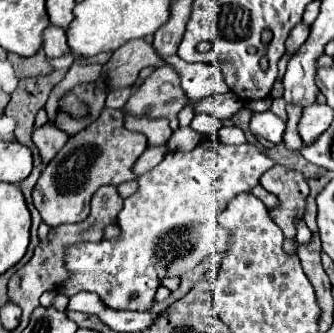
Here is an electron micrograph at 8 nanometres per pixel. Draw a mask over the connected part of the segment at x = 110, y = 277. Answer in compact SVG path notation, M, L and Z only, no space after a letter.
M211 139L209 147L167 153L157 167L137 179L137 193L125 199L125 207L117 217L121 229L117 241L105 239L69 247L67 269L73 277L59 293L71 297L77 291L93 291L113 309L149 309L155 299L155 289L161 285L161 277L179 277L209 255L207 247L195 241L199 239L195 231L199 231L197 225L201 221L195 219L197 213L219 215L229 199L241 191L251 191L259 177L273 165L275 163L251 143L225 145L217 139Z

